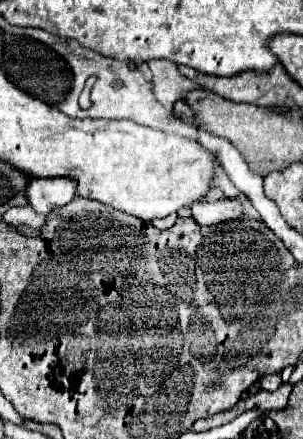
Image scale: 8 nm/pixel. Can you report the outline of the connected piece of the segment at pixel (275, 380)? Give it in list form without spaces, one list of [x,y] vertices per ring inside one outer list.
[[[267,374],[261,378],[261,388],[267,392],[275,392],[281,384],[283,384],[283,380],[279,374]]]

